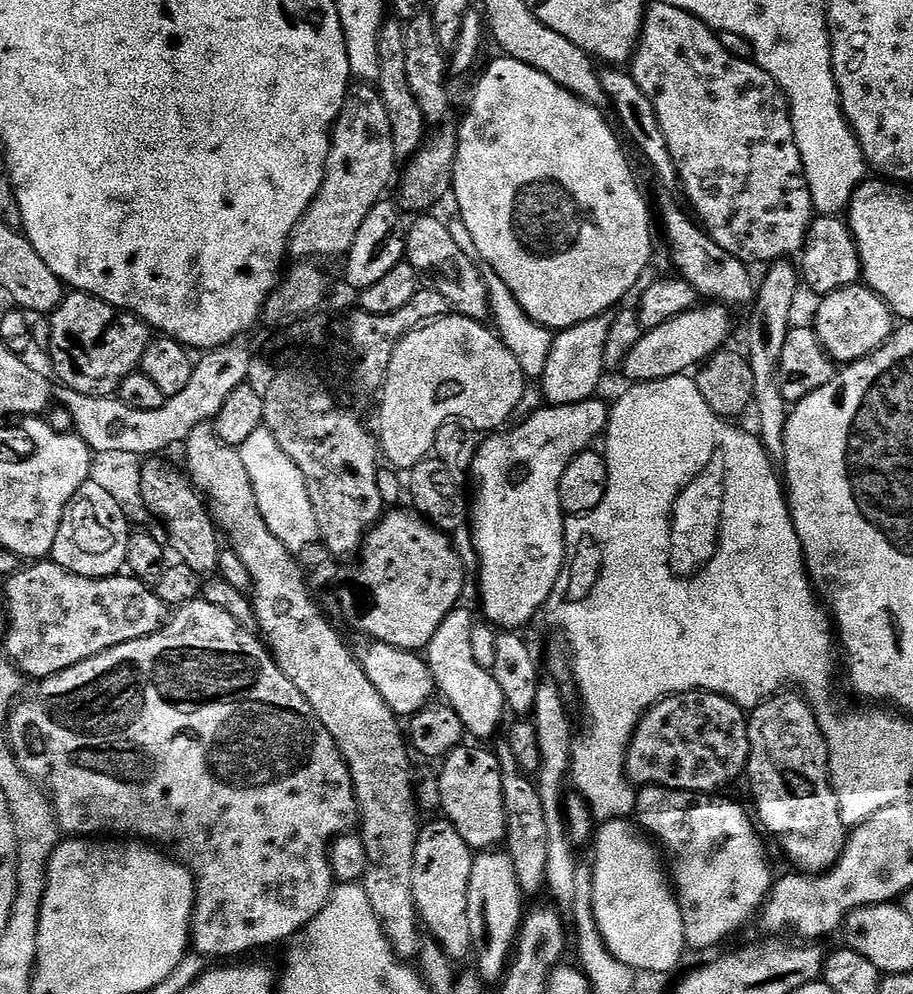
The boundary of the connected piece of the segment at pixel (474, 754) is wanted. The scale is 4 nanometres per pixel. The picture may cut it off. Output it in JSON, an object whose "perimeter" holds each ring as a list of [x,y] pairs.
{"perimeter":[[[484,746],[468,747],[455,748],[442,761],[440,804],[444,807],[443,815],[473,850],[492,850],[506,836],[500,760],[495,751],[487,752]]]}

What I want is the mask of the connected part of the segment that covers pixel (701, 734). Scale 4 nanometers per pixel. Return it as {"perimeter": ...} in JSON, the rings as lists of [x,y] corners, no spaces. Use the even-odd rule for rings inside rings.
{"perimeter":[[[680,692],[652,705],[640,719],[640,725],[628,744],[628,753],[624,756],[624,775],[633,786],[657,784],[659,788],[716,794],[719,788],[726,787],[731,780],[739,776],[741,779],[745,775],[749,754],[745,709],[717,692]]]}

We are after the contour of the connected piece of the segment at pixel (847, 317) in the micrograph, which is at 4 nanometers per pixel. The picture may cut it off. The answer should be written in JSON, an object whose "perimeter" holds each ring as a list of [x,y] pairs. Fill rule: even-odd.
{"perimeter":[[[863,283],[851,284],[842,290],[834,290],[823,297],[816,308],[814,327],[822,346],[837,365],[847,366],[855,360],[863,360],[891,338],[894,331],[894,313],[879,294]]]}

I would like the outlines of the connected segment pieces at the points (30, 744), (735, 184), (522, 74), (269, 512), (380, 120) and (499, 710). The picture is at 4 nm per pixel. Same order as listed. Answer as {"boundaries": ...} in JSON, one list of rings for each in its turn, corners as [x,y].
{"boundaries":[[[[197,598],[189,601],[188,604],[177,607],[171,613],[170,619],[164,627],[154,634],[150,634],[146,638],[138,638],[134,642],[126,642],[122,646],[114,646],[94,658],[86,658],[86,662],[78,662],[58,674],[48,676],[45,680],[35,681],[31,686],[33,688],[29,692],[27,689],[17,699],[12,706],[12,711],[8,714],[8,745],[12,747],[12,756],[18,762],[21,772],[46,793],[56,817],[57,829],[69,837],[96,838],[101,834],[127,834],[129,837],[139,838],[141,841],[151,842],[156,846],[173,844],[176,847],[176,852],[174,851],[175,859],[191,872],[192,881],[196,884],[196,905],[192,910],[192,928],[190,931],[190,944],[195,955],[205,958],[213,956],[216,962],[224,962],[227,961],[224,960],[227,956],[244,958],[247,957],[244,956],[247,952],[252,952],[255,948],[272,948],[275,944],[282,943],[283,940],[285,942],[291,941],[297,934],[303,933],[309,922],[322,910],[322,906],[326,906],[334,887],[332,871],[328,866],[328,846],[337,836],[343,836],[345,832],[349,831],[358,820],[356,795],[352,789],[350,770],[346,766],[334,738],[330,738],[326,726],[322,726],[322,722],[318,722],[318,718],[310,710],[306,698],[302,698],[302,694],[298,694],[294,682],[290,682],[290,678],[286,678],[286,674],[282,674],[282,670],[276,665],[263,639],[256,632],[247,632],[245,628],[238,626],[238,622],[234,622],[234,618],[230,618],[230,614],[226,614],[226,610],[218,610],[218,606],[210,606],[210,602]]],[[[662,2],[649,3],[644,13],[644,21],[640,27],[640,39],[636,41],[636,50],[630,61],[630,71],[634,82],[638,82],[638,90],[642,90],[646,98],[650,98],[654,106],[654,114],[658,114],[658,126],[662,126],[666,146],[670,146],[670,158],[674,160],[674,166],[678,170],[682,193],[684,192],[685,198],[692,203],[691,211],[707,232],[708,237],[718,246],[722,246],[726,254],[738,258],[743,264],[749,266],[755,266],[755,264],[768,266],[773,261],[795,257],[803,248],[808,228],[814,219],[812,191],[806,182],[802,154],[798,154],[792,115],[788,112],[788,99],[784,97],[783,90],[774,82],[774,78],[770,78],[770,74],[766,74],[766,70],[759,68],[752,60],[734,58],[734,54],[730,54],[726,46],[722,46],[719,35],[712,27],[703,24],[697,16],[686,10],[678,10],[678,6],[666,6]]],[[[501,55],[499,59],[481,74],[480,81],[472,92],[472,101],[468,104],[468,113],[465,114],[464,121],[458,124],[456,165],[452,175],[454,197],[456,196],[456,204],[460,207],[458,218],[464,223],[466,230],[470,230],[470,238],[474,238],[476,256],[481,261],[484,259],[488,263],[487,267],[496,272],[498,278],[506,282],[506,286],[510,286],[518,306],[526,310],[531,320],[553,330],[574,327],[576,323],[586,322],[587,319],[615,309],[621,303],[620,296],[626,295],[639,282],[640,275],[650,268],[654,260],[654,247],[652,248],[652,224],[648,221],[648,204],[636,185],[636,176],[632,173],[627,158],[624,157],[621,137],[612,133],[613,125],[604,121],[605,113],[601,109],[591,108],[586,102],[558,86],[558,82],[546,78],[546,74],[522,62],[511,60],[505,55]]],[[[266,427],[254,430],[254,434],[250,434],[250,438],[246,438],[246,442],[240,448],[240,457],[250,474],[250,482],[254,486],[254,498],[258,498],[258,510],[262,510],[262,518],[270,528],[270,534],[274,534],[278,542],[282,542],[296,554],[300,554],[303,548],[310,547],[312,543],[315,545],[320,535],[318,522],[314,518],[314,506],[310,506],[310,494],[306,490],[306,478],[302,470],[298,470],[298,466],[294,466],[294,462],[290,462],[290,458],[282,454],[282,446],[274,442],[274,434],[270,434],[270,430]]],[[[356,82],[349,87],[342,110],[332,126],[331,137],[332,145],[322,186],[294,226],[291,238],[288,239],[288,252],[296,255],[295,259],[300,262],[324,262],[320,260],[332,260],[335,256],[347,257],[354,242],[354,234],[358,234],[362,222],[366,222],[366,214],[370,214],[370,210],[374,210],[374,206],[385,199],[384,191],[391,184],[393,187],[394,177],[397,175],[398,161],[394,154],[394,140],[390,134],[386,106],[382,106],[380,93],[371,83]]],[[[458,606],[442,620],[438,630],[434,632],[424,657],[434,678],[435,686],[443,701],[451,706],[461,719],[465,733],[480,742],[495,734],[504,714],[506,700],[503,697],[491,671],[478,662],[474,652],[474,622],[464,606]]]]}

